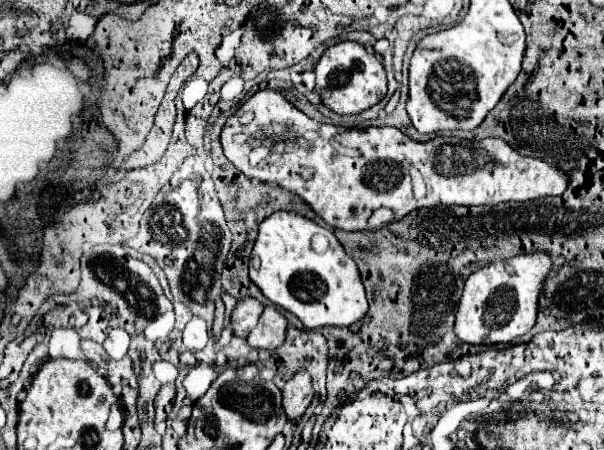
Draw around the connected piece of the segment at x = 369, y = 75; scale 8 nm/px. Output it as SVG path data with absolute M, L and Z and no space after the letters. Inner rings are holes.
M341 41L331 45L315 65L315 91L321 101L339 115L361 113L373 105L377 105L387 95L387 75L383 65L375 59L375 55L367 53L363 45L353 41Z

